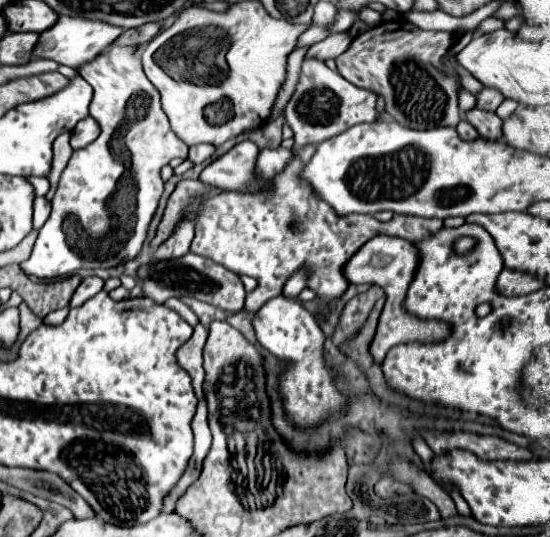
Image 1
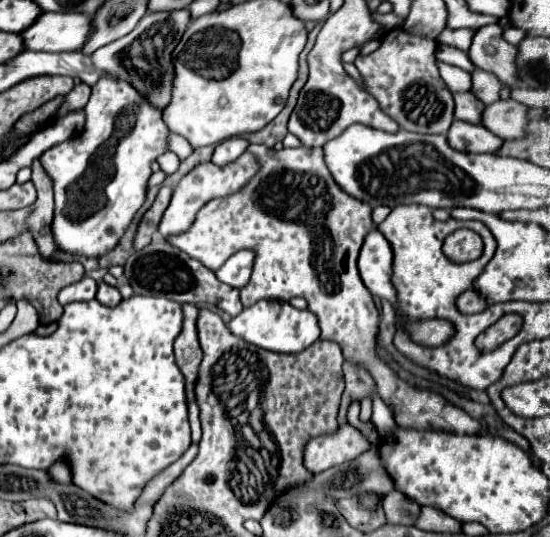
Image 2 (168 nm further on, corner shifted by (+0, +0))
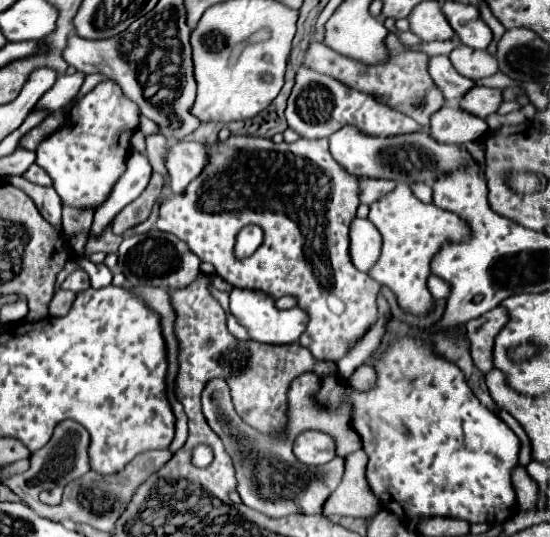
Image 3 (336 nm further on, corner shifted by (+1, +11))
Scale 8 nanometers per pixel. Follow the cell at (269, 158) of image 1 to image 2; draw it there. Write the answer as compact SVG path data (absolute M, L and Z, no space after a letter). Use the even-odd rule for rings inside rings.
M246 151L244 155L240 155L234 163L230 163L226 167L218 167L218 165L212 165L212 163L200 163L198 167L194 167L176 185L172 201L170 201L170 207L166 209L166 213L164 213L162 221L160 221L160 229L158 231L164 237L164 241L168 241L168 237L172 237L172 235L188 231L188 225L194 223L196 213L200 211L200 207L204 207L204 203L208 203L208 201L212 201L216 197L232 195L232 193L240 191L242 187L246 187L248 179L252 179L252 175L256 175L256 171L260 171L260 165L258 165L256 155L252 155L250 151Z

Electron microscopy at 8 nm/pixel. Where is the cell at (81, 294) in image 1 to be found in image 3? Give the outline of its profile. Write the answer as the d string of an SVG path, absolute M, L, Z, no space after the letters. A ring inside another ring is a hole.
M83 270L71 272L71 274L65 278L65 282L61 284L61 288L73 290L73 292L83 292L83 290L87 290L89 286L91 286L91 284L89 284L89 276L87 276Z

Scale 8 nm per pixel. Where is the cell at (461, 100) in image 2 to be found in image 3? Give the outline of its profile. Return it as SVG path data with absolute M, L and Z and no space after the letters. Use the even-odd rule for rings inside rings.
M431 56L427 66L433 82L439 86L447 102L459 100L469 88L475 86L473 80L467 80L465 76L459 76L459 72L455 72L447 56Z

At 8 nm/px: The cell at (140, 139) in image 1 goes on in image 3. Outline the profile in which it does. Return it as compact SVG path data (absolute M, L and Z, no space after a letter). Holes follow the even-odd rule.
M113 80L97 84L69 110L67 122L37 146L37 164L51 176L53 188L67 206L97 208L125 172L129 138L139 126L139 108L125 98Z

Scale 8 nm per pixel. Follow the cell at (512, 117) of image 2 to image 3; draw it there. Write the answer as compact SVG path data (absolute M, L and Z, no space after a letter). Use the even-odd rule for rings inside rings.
M483 86L471 88L471 92L467 92L463 100L459 100L461 110L473 116L481 116L481 118L487 118L489 114L493 114L499 104L501 104L501 90L483 88Z

